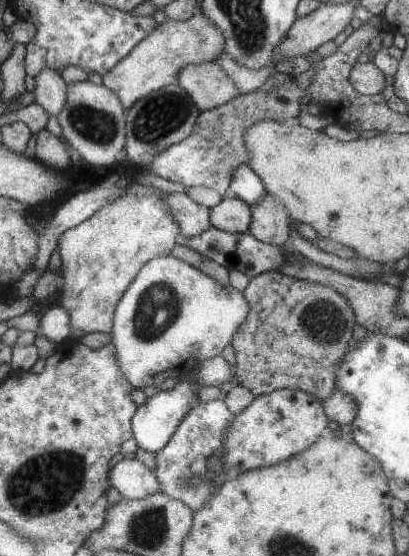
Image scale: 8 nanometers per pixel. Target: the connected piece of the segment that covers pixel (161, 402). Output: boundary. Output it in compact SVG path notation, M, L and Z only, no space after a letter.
M179 380L173 388L160 389L151 397L145 398L145 402L137 406L136 412L133 412L131 428L133 430L133 440L137 449L145 452L155 453L168 443L169 436L177 428L177 424L184 419L185 414L198 403L198 391L205 386L195 384L193 380L183 382Z

